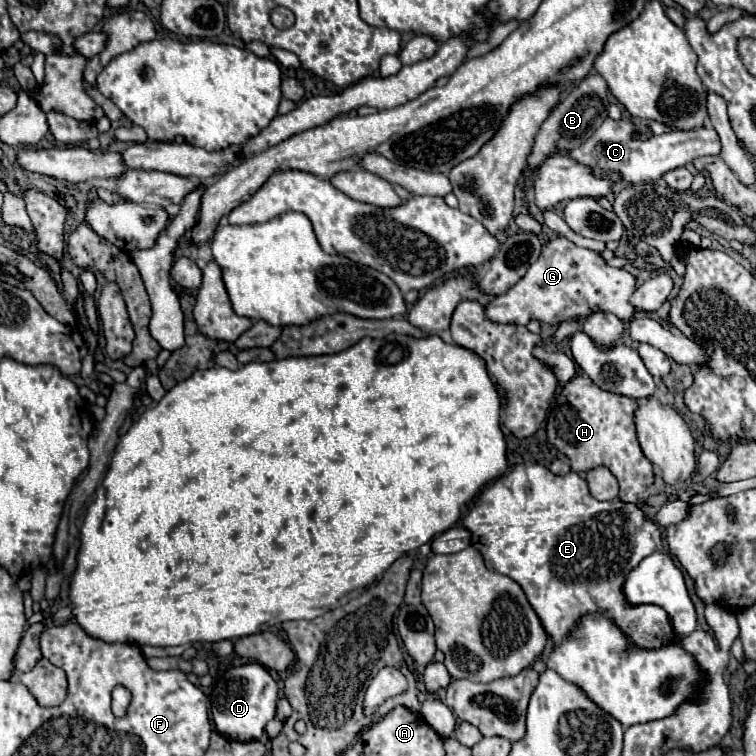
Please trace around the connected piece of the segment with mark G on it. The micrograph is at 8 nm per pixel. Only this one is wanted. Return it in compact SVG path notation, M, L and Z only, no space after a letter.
M556 235L544 245L538 261L530 265L526 275L506 295L494 297L484 307L484 315L488 321L500 325L526 325L530 319L558 325L562 319L588 317L594 311L614 313L622 321L630 321L634 307L628 299L634 289L636 279L628 271L608 267L598 253Z

